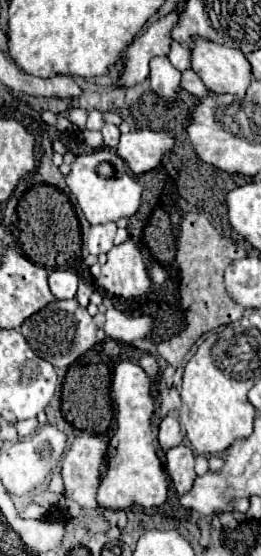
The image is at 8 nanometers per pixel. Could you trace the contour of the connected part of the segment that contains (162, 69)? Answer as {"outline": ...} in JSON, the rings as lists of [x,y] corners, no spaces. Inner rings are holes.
{"outline":[[[155,57],[151,61],[151,89],[171,107],[177,101],[181,89],[181,71],[177,71],[167,57]]]}

